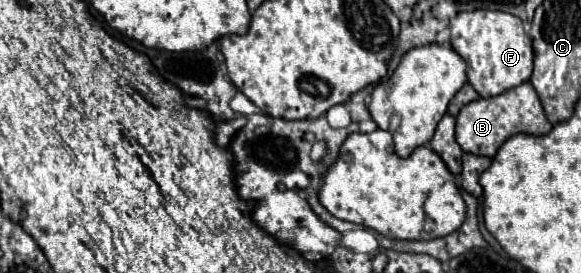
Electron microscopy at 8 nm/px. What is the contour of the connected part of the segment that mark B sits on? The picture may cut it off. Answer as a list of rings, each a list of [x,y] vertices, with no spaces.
[[[529,81],[517,85],[497,97],[477,99],[465,105],[457,115],[457,143],[465,153],[481,155],[481,157],[495,157],[501,143],[517,133],[527,135],[547,135],[551,125],[543,113],[541,101]]]

